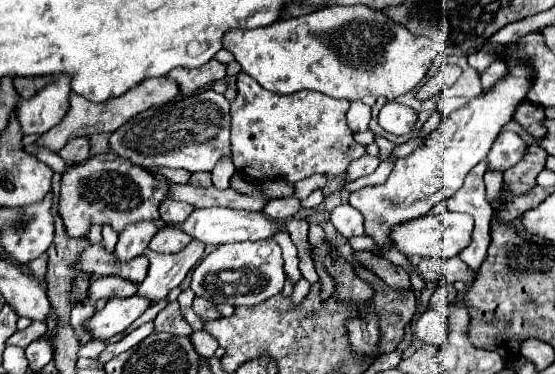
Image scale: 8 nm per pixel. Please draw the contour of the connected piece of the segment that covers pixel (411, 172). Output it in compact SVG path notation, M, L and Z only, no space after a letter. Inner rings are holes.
M526 67L508 69L506 77L492 91L472 99L464 109L458 109L454 115L444 117L440 127L410 157L396 159L394 177L400 183L396 183L396 185L384 183L378 187L364 187L360 191L352 193L350 205L356 207L364 215L366 235L370 235L378 245L386 247L386 245L390 245L388 233L390 233L392 225L426 215L430 207L452 197L462 187L466 173L476 163L486 159L502 125L506 125L512 119L516 105L526 97L530 79L532 79L532 71Z

